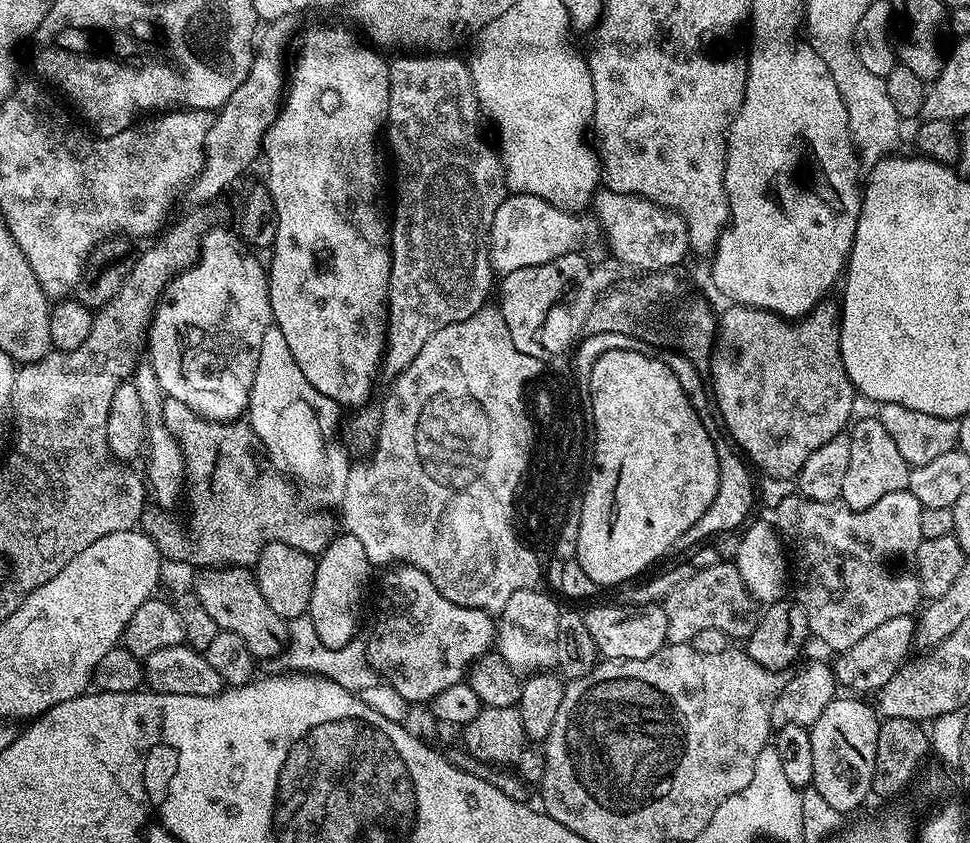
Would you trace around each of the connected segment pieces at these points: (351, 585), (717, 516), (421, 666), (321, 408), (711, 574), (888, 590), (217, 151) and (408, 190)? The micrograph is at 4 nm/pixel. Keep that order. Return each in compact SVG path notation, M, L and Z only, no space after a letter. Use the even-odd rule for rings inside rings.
M341 531L329 542L326 550L316 560L314 594L310 594L310 606L306 615L314 622L318 638L328 648L346 646L357 639L356 627L360 624L360 603L364 600L364 587L374 566L366 558L366 550L354 534Z
M668 352L666 362L670 366L674 378L678 378L678 382L681 383L686 398L690 398L702 426L706 426L706 430L714 442L714 450L718 454L718 474L720 475L718 494L714 498L714 502L710 502L706 514L702 514L702 518L698 518L698 522L694 522L694 526L690 526L690 530L683 532L674 542L672 552L678 554L695 549L701 542L707 541L704 540L707 536L716 536L719 532L732 532L740 523L743 525L752 516L750 514L752 512L752 496L754 500L754 482L752 486L752 476L748 473L749 465L746 463L745 457L734 447L733 441L726 435L725 429L714 411L714 400L710 395L709 385L706 383L705 377L704 380L700 377L701 369L697 365L691 364L680 352Z
M393 564L380 580L380 597L376 600L376 617L372 629L366 635L369 666L383 683L408 700L409 705L424 706L432 701L434 694L442 694L449 686L461 683L468 675L468 669L480 660L496 644L496 620L477 608L458 606L450 598L438 594L438 586L409 564Z
M270 327L266 334L262 334L262 350L258 350L258 370L254 370L254 386L250 390L246 422L254 430L264 446L264 451L271 464L282 475L293 481L300 480L299 487L304 487L303 495L308 495L307 503L316 510L336 510L342 502L342 494L346 494L346 478L348 477L349 461L344 461L340 456L328 456L328 439L337 435L342 424L342 409L330 398L318 394L302 370L298 370L298 362L294 362L294 354L290 354L290 346L282 335L282 330Z
M732 562L698 568L694 578L686 578L682 586L664 597L662 607L666 614L668 644L689 643L698 634L702 634L702 630L722 630L733 641L744 642L752 635L761 614L757 600L746 588L742 574Z
M907 490L886 494L886 498L878 498L878 502L874 502L874 506L857 512L853 508L847 508L843 502L814 502L799 494L784 498L774 509L774 516L776 516L776 518L774 517L775 529L782 537L787 551L790 553L790 580L793 585L796 583L794 599L797 604L802 606L802 610L806 614L809 633L815 639L817 636L826 647L833 648L833 653L839 654L854 646L856 642L861 641L866 634L869 634L870 630L877 629L882 622L889 621L890 618L896 618L898 615L912 616L921 607L922 576L918 571L918 560L916 564L916 551L919 550L920 544L922 545L924 540L922 534L923 509L924 507L920 505L918 498L914 498L914 494Z
M287 16L271 21L268 28L259 33L258 39L254 44L254 55L252 65L246 78L242 79L242 84L234 90L220 109L218 115L213 119L210 126L210 134L206 134L204 143L204 165L196 179L188 185L186 189L186 200L192 204L206 204L214 199L219 192L224 191L230 184L234 183L244 171L252 164L252 159L257 159L264 143L264 136L270 130L270 126L275 122L277 114L280 112L282 97L286 92L286 68L284 64L284 47L288 44L288 39L296 32L297 17Z
M400 54L400 55L397 55L397 56L400 56L400 57L398 57L398 58L397 58L397 60L396 60L396 61L395 61L395 60L394 60L394 59L393 59L393 60L392 60L392 61L391 61L391 63L389 63L389 65L388 65L388 81L389 81L389 82L390 82L390 90L389 90L389 91L388 91L388 118L387 118L387 121L386 121L386 140L387 140L387 136L388 136L388 148L389 148L389 150L390 150L390 151L392 151L392 164L393 164L393 166L394 166L394 167L396 167L396 205L394 205L394 206L393 206L393 208L392 208L392 212L391 212L391 208L390 208L390 247L391 247L391 250L392 250L392 269L391 269L391 270L390 270L390 282L389 282L389 283L388 283L388 329L387 329L387 330L386 330L386 338L385 338L385 339L384 339L384 359L383 359L383 361L382 361L382 372L383 372L383 375L385 375L385 374L386 374L386 375L388 375L388 378L395 378L395 377L397 377L397 376L399 376L399 374L400 374L400 372L401 372L401 371L402 371L402 370L406 370L406 366L410 366L410 362L414 362L414 358L418 358L418 350L422 350L422 346L426 346L426 342L430 342L430 338L431 338L431 337L432 337L432 336L433 336L433 335L434 335L434 334L438 334L438 330L442 330L442 329L443 329L443 328L445 328L445 327L446 327L446 326L450 326L450 325L451 325L451 324L454 324L454 323L456 323L456 322L466 322L466 318L470 318L470 317L471 317L471 316L472 316L472 315L474 315L474 313L475 313L475 312L476 312L476 311L477 311L477 310L478 310L478 309L479 309L479 308L482 308L482 307L485 307L485 305L487 305L487 304L488 304L488 303L489 303L489 300L488 300L488 295L490 295L490 294L491 294L491 292L492 292L492 295L493 295L493 292L494 292L494 280L493 280L493 284L492 284L492 279L494 279L494 273L493 273L493 271L492 271L492 262L491 262L491 259L490 259L490 253L489 253L489 250L488 250L488 231L489 231L489 230L490 230L490 226L491 226L491 225L492 225L492 222L493 222L493 220L494 220L494 210L498 210L498 206L499 206L499 205L500 205L500 204L501 204L501 203L502 203L502 201L503 201L503 200L504 200L504 198L505 198L505 195L506 195L506 185L505 185L505 183L504 183L504 164L503 164L503 162L502 162L502 161L500 161L500 154L499 154L499 151L497 151L497 149L496 149L496 148L495 148L495 147L493 147L493 145L492 145L492 148L491 148L491 146L490 146L490 145L488 145L488 144L487 144L487 142L486 142L486 141L484 141L484 132L483 132L483 130L482 130L482 129L480 129L480 120L481 120L481 121L482 121L482 113L481 113L481 110L480 110L480 103L479 103L479 102L478 102L478 98L477 98L477 97L476 97L476 91L475 91L475 90L474 90L474 82L473 82L473 81L472 81L472 69L471 69L471 67L469 67L469 65L468 65L468 64L467 64L467 63L465 63L465 61L464 61L464 64L463 64L463 62L462 62L462 61L460 61L460 60L459 60L459 58L458 58L458 57L456 57L456 54Z

